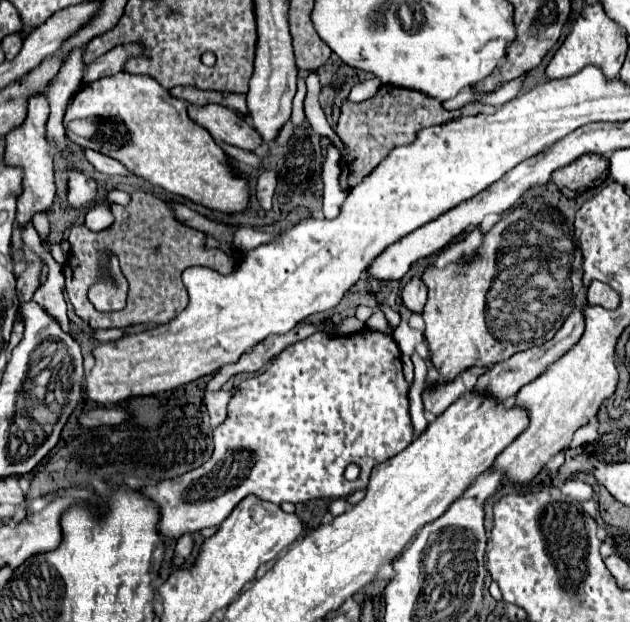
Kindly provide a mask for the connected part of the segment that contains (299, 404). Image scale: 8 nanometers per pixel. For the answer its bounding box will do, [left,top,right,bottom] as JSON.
[140,330,414,538]

